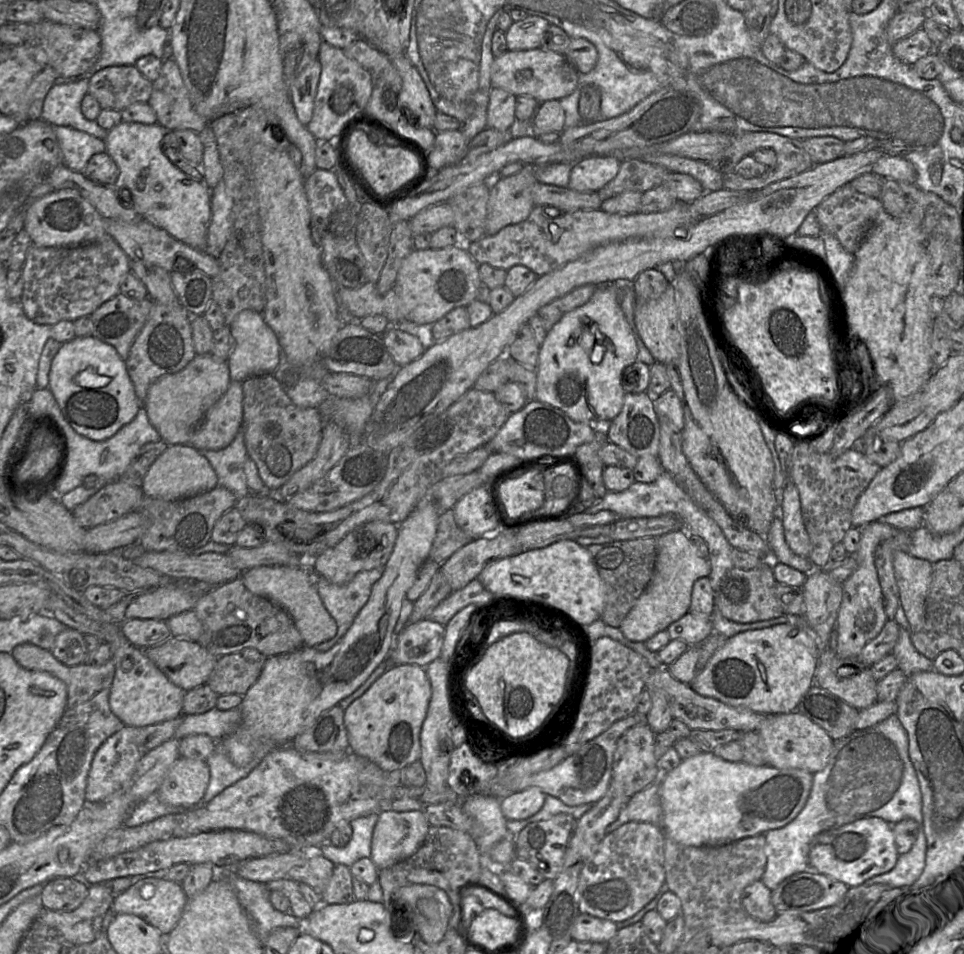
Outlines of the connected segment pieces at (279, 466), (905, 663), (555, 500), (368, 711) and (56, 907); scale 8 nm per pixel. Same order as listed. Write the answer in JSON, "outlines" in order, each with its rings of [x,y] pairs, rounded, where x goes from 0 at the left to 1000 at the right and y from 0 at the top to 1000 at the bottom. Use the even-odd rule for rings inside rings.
{"outlines":[[[[283,392],[256,396],[251,400],[251,411],[251,451],[257,479],[265,485],[275,512],[287,515],[326,480],[333,460],[333,434],[329,428],[306,425]]],[[[934,657],[932,671],[925,680],[932,699],[942,710],[955,703],[969,703],[968,693],[954,686],[945,672],[945,664]]],[[[584,486],[563,496],[565,523],[559,534],[563,539],[580,537],[593,523],[596,515],[596,497],[592,487]]],[[[406,697],[387,717],[357,744],[362,786],[376,792],[395,806],[414,809],[437,794],[436,767],[447,732],[447,717],[441,700],[434,697]]],[[[62,919],[46,928],[43,947],[56,955],[75,955],[82,951],[91,938],[92,927],[82,919]]]]}

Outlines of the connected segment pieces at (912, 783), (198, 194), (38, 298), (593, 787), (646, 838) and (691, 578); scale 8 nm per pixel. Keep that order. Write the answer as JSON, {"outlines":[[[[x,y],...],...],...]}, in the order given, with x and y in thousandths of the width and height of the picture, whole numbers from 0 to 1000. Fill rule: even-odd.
{"outlines":[[[[930,748],[896,764],[887,764],[881,770],[867,776],[858,802],[843,811],[843,821],[839,835],[833,848],[817,864],[796,871],[793,893],[796,905],[788,923],[799,933],[803,933],[814,920],[829,914],[843,913],[839,904],[839,893],[843,881],[856,871],[872,867],[890,858],[912,856],[922,864],[928,864],[940,857],[948,858],[953,870],[945,890],[934,895],[928,908],[921,914],[905,919],[907,928],[932,931],[937,934],[950,919],[960,904],[961,877],[956,869],[956,833],[949,805],[943,794],[943,777],[939,763]]],[[[126,127],[111,137],[108,147],[110,159],[123,177],[123,183],[117,196],[122,202],[124,198],[134,199],[136,203],[135,214],[148,230],[171,241],[178,248],[195,256],[200,261],[212,261],[218,233],[219,202],[213,193],[192,182],[172,165],[168,157],[168,146],[171,138],[172,136],[164,129],[154,131],[131,127]]],[[[113,247],[74,259],[39,259],[34,256],[23,281],[25,302],[21,318],[27,331],[39,340],[78,336],[93,331],[104,320],[120,310],[134,285],[135,271]]],[[[657,747],[646,754],[643,754],[637,757],[629,766],[622,769],[620,773],[615,776],[610,777],[606,780],[598,789],[589,792],[583,799],[575,803],[574,805],[554,810],[551,812],[544,813],[525,813],[524,809],[518,809],[516,813],[505,823],[505,829],[503,831],[497,832],[505,832],[507,834],[512,834],[519,838],[522,838],[534,830],[541,829],[549,825],[558,825],[560,826],[566,833],[575,834],[581,838],[585,843],[589,845],[601,845],[605,843],[617,843],[620,839],[622,839],[629,831],[634,817],[635,817],[635,801],[636,801],[636,792],[637,787],[639,785],[640,778],[642,774],[654,763],[662,761],[662,760],[670,760],[671,752],[670,749]]],[[[654,861],[628,875],[600,920],[601,956],[632,964],[648,965],[662,957],[690,926],[689,872],[675,863]]],[[[707,552],[682,563],[682,585],[678,602],[668,621],[651,642],[643,655],[646,666],[656,673],[670,673],[680,664],[691,660],[695,654],[715,642],[721,609],[734,604],[738,592],[724,580],[716,560]]]]}

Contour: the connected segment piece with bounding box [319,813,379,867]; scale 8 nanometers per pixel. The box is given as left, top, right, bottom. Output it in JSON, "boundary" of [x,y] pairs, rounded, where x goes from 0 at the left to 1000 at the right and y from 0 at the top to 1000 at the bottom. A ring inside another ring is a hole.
{"boundary":[[[385,852],[363,861],[364,881],[357,888],[349,888],[341,883],[331,887],[332,894],[346,907],[355,906],[364,909],[374,899],[385,897],[386,874],[393,852]]]}

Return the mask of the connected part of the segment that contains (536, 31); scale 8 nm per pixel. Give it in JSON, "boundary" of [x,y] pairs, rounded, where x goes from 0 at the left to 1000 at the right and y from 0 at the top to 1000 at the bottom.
{"boundary":[[[550,16],[546,20],[533,23],[525,34],[528,53],[544,53],[561,50],[564,37],[571,24],[559,17]]]}

